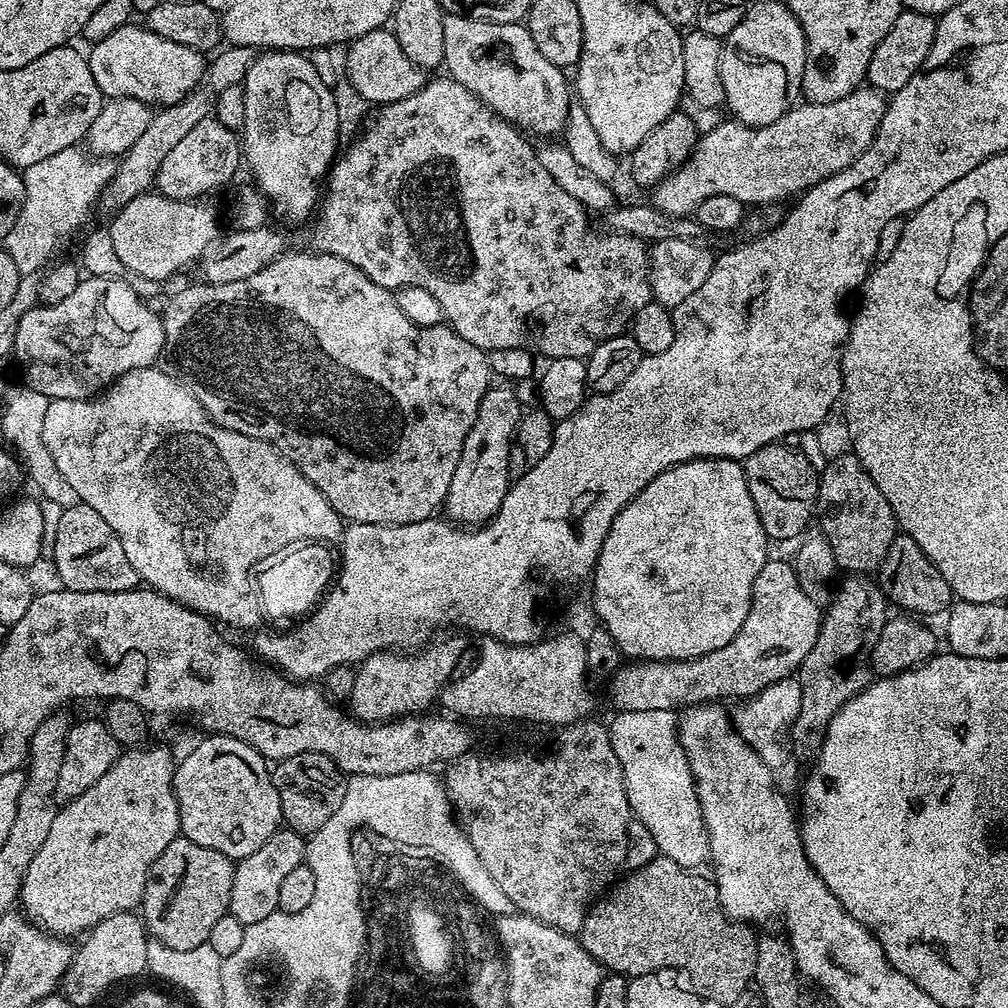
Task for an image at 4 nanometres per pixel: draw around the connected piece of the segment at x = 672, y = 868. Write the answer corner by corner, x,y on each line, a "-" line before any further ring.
657,854
641,868
617,879
592,905
578,933
580,945
609,973
631,978
651,972
660,974
665,971
663,968
681,968
696,983
695,991
704,1000
734,1002
749,991
753,983
758,936
749,925
724,915
715,883
700,875
704,874
678,866
678,862

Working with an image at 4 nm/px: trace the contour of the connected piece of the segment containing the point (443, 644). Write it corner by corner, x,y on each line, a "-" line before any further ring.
452,634
449,640
437,639
407,654
400,650
385,650
361,660
356,668
354,690
346,701
351,715
365,724
383,724
402,716
427,713
431,709
428,707
439,701
441,690
457,671
456,663
464,652
464,640
460,636
463,635

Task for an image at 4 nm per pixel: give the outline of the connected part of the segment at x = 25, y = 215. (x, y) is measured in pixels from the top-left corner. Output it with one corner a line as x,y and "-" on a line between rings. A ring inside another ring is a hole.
70,146
58,154
47,156
23,173
25,185
28,186
60,184
56,188
60,197
57,198
56,204
52,200
42,201
40,208
32,208
32,200
26,198
16,215
14,226
2,238
3,251
8,252
10,258
14,258
14,266
18,266
21,274
39,273
49,263
48,236
68,236
71,232
78,231
83,226
92,204
94,208
104,186
109,184
117,170
117,165
109,157
93,156
83,147

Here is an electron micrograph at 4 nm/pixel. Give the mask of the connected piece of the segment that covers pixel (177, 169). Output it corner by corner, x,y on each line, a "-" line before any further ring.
209,118
198,122
189,130
174,150
162,158
162,166
156,171
155,191
171,200
200,200
207,192
216,192
232,180
232,175
242,168
242,140
222,122

